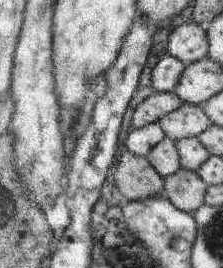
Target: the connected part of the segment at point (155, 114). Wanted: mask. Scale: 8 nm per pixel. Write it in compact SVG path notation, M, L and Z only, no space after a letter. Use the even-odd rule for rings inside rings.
M158 92L138 106L132 128L143 129L148 125L160 123L164 117L180 110L185 103L183 98L176 93Z

